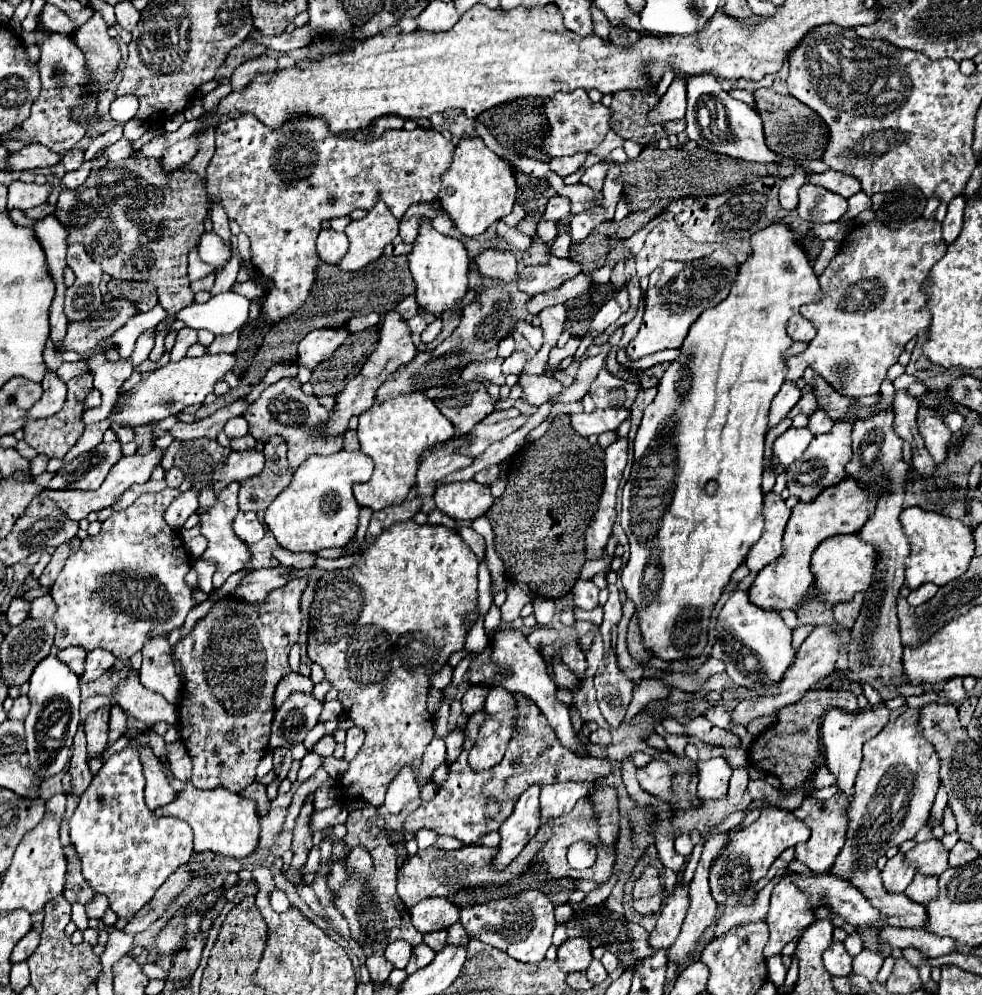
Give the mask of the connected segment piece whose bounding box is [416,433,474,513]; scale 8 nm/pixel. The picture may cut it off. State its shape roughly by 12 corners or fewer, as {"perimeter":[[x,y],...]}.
{"perimeter":[[468,435],[438,443],[418,469],[418,495],[432,513],[434,487],[474,459],[458,453]]}

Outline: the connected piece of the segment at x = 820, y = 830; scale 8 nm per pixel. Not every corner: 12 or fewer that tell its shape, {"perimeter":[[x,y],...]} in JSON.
{"perimeter":[[806,797],[792,811],[812,831],[796,859],[826,873],[844,845],[848,799]]}

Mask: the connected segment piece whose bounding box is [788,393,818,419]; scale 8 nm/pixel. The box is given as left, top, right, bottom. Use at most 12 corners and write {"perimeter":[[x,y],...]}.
{"perimeter":[[804,393],[790,409],[788,417],[798,413],[812,415],[816,409],[816,397]]}

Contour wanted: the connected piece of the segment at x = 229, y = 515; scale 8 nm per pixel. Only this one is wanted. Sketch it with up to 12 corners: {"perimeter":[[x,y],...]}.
{"perimeter":[[240,483],[200,509],[204,559],[218,565],[214,589],[244,569],[248,545],[232,531]]}

